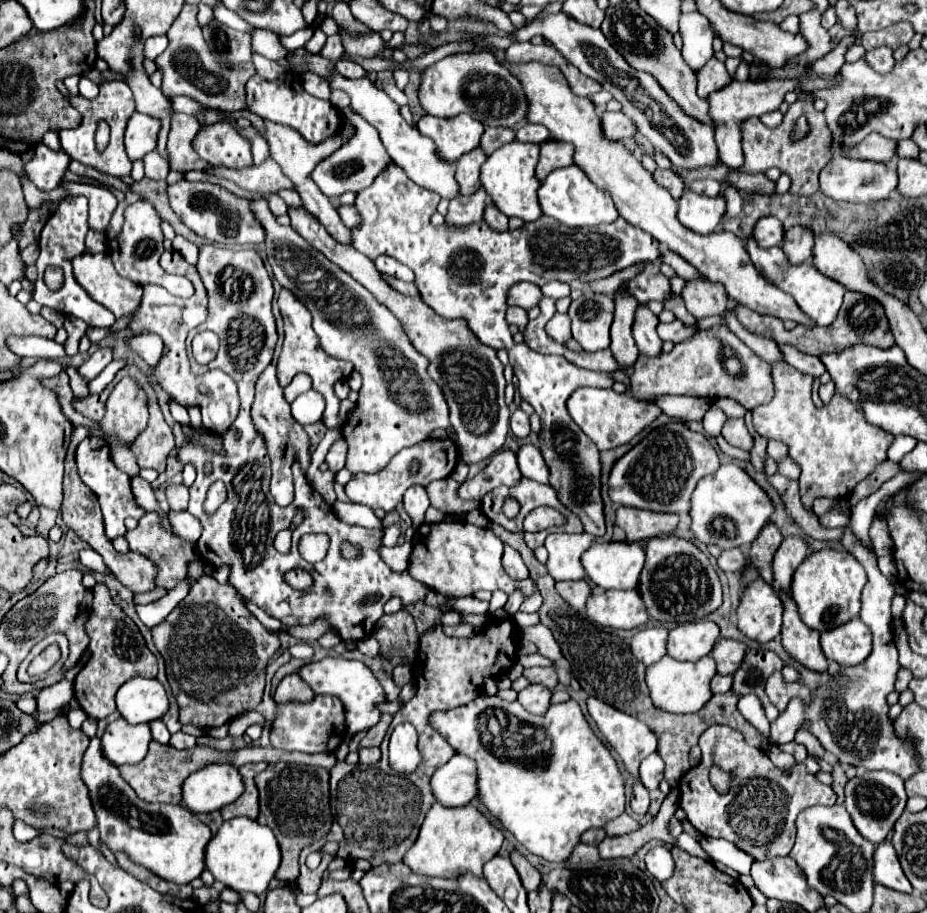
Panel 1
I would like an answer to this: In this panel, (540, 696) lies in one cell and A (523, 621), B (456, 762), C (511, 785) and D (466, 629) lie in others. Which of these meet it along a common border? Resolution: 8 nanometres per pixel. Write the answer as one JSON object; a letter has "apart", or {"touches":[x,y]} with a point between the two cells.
{"A":"apart","B":"apart","C":{"touches":[532,712]},"D":"apart"}

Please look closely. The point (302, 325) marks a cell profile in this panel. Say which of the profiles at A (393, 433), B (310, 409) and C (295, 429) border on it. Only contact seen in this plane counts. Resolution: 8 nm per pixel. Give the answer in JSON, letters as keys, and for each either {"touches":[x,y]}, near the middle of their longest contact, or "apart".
{"A":{"touches":[314,330]},"B":{"touches":[323,400]},"C":{"touches":[277,378]}}

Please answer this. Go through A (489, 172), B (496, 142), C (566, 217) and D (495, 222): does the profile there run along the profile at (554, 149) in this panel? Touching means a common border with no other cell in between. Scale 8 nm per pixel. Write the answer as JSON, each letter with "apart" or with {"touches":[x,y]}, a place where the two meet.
{"A":{"touches":[536,164]},"B":"apart","C":{"touches":[555,169]},"D":"apart"}

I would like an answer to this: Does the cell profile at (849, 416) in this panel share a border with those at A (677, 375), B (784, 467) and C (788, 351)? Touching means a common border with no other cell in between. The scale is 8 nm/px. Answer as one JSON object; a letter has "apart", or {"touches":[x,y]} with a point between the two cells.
{"A":{"touches":[773,386]},"B":{"touches":[798,465]},"C":{"touches":[797,369]}}

